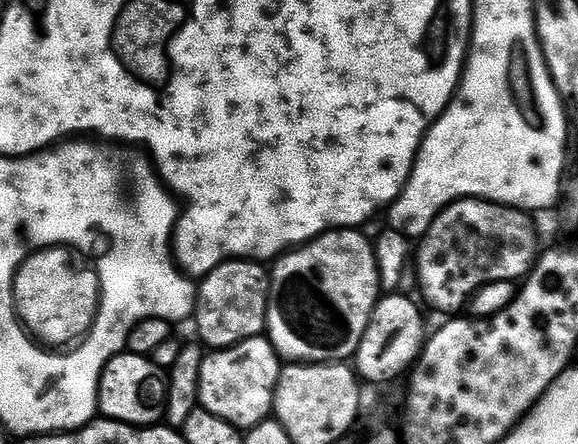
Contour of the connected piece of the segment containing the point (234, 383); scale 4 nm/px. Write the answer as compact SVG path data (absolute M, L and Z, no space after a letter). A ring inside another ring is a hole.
M264 336L248 338L236 346L213 349L202 364L199 405L230 424L254 427L272 414L272 397L281 369L280 355Z

